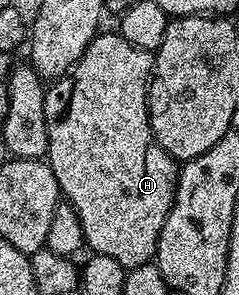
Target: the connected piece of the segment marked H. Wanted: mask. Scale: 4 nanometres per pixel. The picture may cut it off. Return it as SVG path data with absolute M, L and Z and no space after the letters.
M99 32L88 44L88 48L80 56L80 60L69 75L59 78L46 91L46 103L44 104L44 116L48 124L48 152L46 158L49 161L52 172L56 172L56 180L61 197L69 202L78 213L78 219L83 226L83 236L85 245L95 254L112 256L112 260L120 260L124 267L139 266L151 261L158 253L158 241L160 232L164 228L164 220L168 220L168 212L174 203L174 193L178 191L179 163L154 139L154 133L150 127L150 103L148 101L148 91L150 89L150 76L154 72L154 55L151 51L141 50L128 40L124 40L117 32L105 34Z

